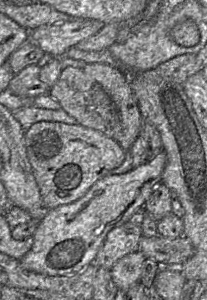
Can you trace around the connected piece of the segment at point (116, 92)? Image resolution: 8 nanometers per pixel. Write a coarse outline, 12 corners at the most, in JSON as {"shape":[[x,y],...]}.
{"shape":[[118,66],[82,69],[115,103],[116,141],[128,151],[144,123],[128,74]]}

